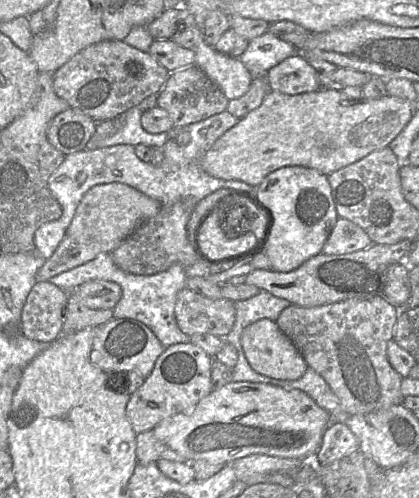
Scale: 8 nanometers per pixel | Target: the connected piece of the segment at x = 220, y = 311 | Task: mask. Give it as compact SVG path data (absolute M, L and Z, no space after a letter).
M188 288L177 294L174 312L179 329L189 337L211 334L225 338L236 318L233 301L207 298Z

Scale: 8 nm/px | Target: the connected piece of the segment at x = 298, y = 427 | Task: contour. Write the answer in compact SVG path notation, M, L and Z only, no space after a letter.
M231 382L224 385L220 389L211 391L206 397L202 398L190 412L178 413L167 419L159 422L151 431L158 440L169 446L172 450L176 451L188 462L194 460L206 460L213 464L227 464L236 459L251 455L251 454L266 454L270 456L278 456L283 458L313 458L315 462L315 453L321 443L322 436L328 426L330 425L330 416L326 410L316 404L316 402L308 396L305 392L292 389L286 390L281 387L273 386L264 383L254 382Z

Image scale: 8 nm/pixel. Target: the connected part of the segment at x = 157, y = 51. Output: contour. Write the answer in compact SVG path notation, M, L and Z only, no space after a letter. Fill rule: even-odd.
M155 39L149 53L170 73L196 63L196 51L184 48L171 39Z

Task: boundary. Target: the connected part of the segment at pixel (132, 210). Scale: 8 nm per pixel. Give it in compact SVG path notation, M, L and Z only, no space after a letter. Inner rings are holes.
M112 182L91 187L80 200L65 235L36 273L36 281L48 281L64 271L82 265L98 254L112 252L136 228L162 209L159 201L124 183Z

